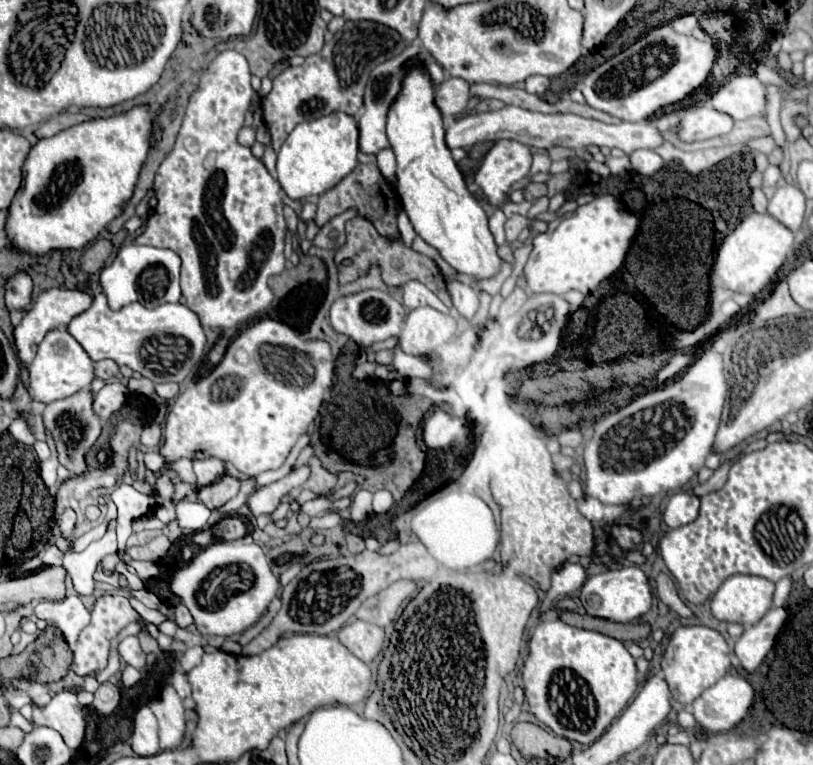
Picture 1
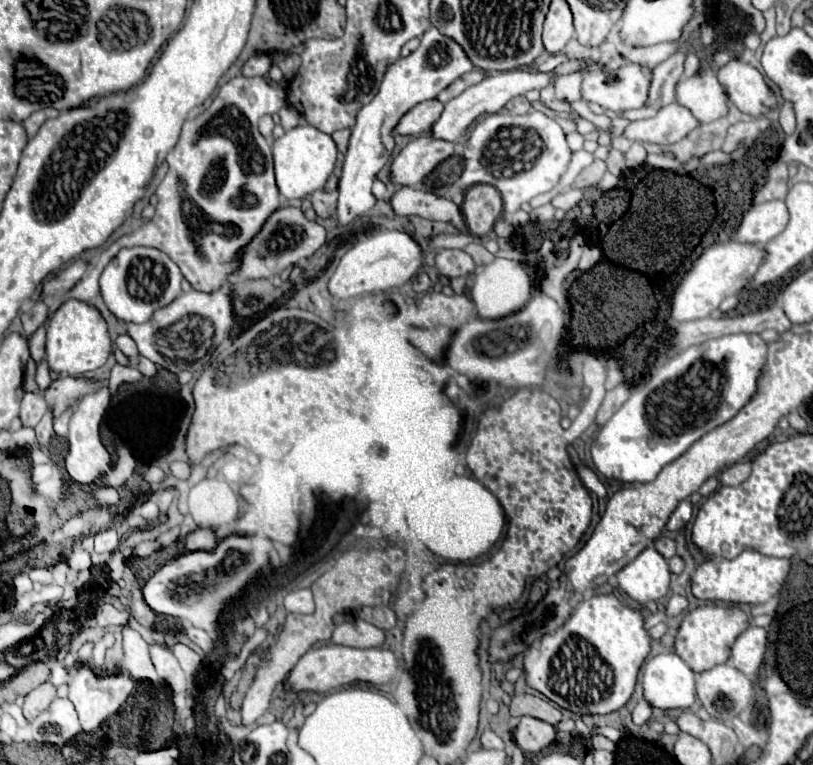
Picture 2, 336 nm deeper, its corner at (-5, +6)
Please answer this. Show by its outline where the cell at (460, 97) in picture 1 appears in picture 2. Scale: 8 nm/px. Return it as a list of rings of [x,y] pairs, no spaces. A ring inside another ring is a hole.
[[[427,100],[405,112],[405,116],[397,122],[397,128],[393,134],[399,136],[419,136],[425,134],[441,116],[443,104],[439,100]]]

